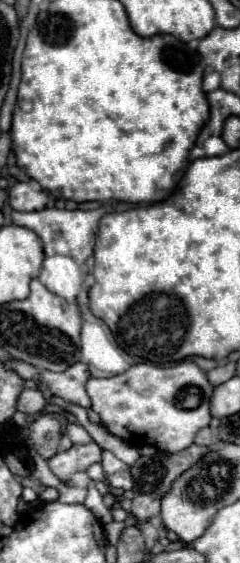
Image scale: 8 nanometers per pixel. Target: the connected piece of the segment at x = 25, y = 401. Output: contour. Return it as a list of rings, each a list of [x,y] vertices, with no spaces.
[[[24,389],[20,395],[18,395],[18,401],[16,401],[16,409],[22,411],[22,413],[34,413],[34,411],[42,411],[46,405],[44,401],[44,395],[36,389]]]

